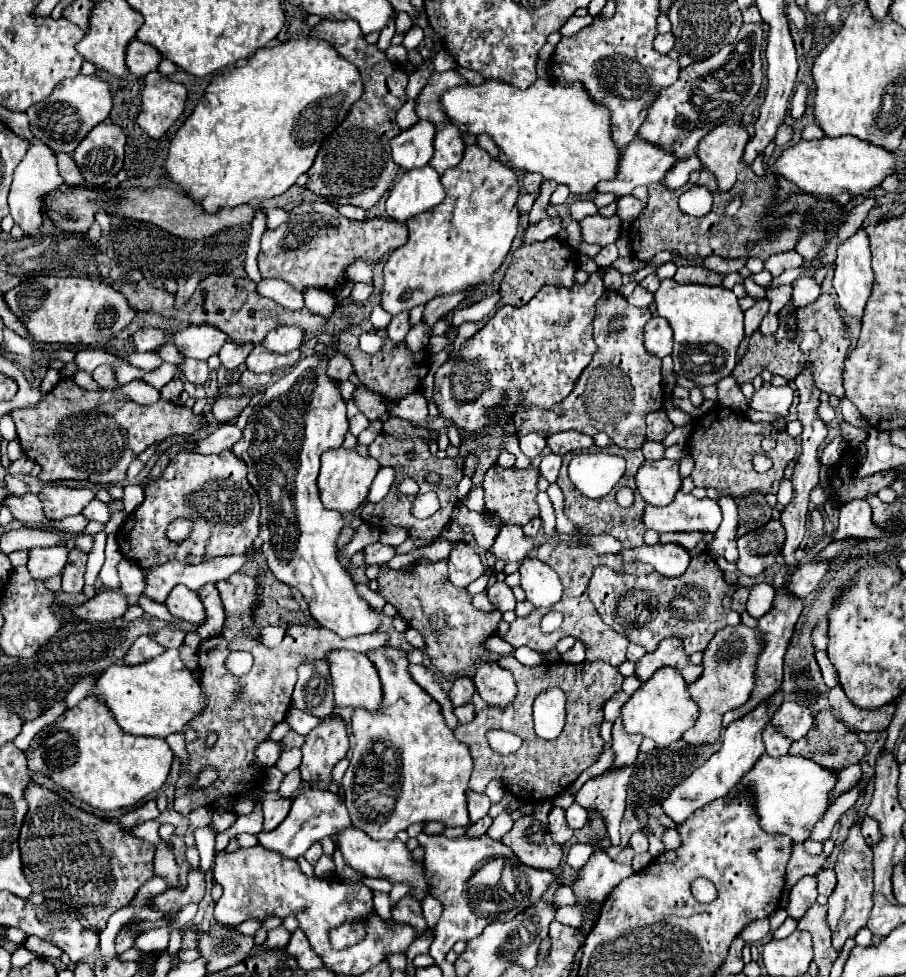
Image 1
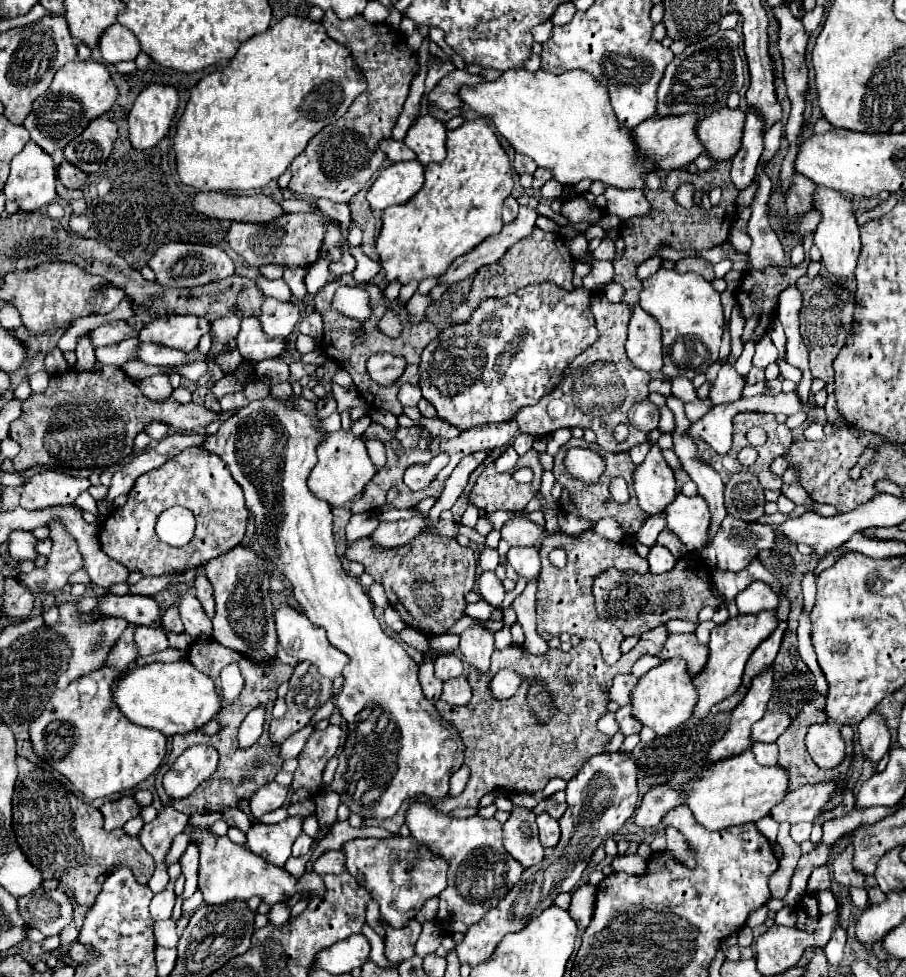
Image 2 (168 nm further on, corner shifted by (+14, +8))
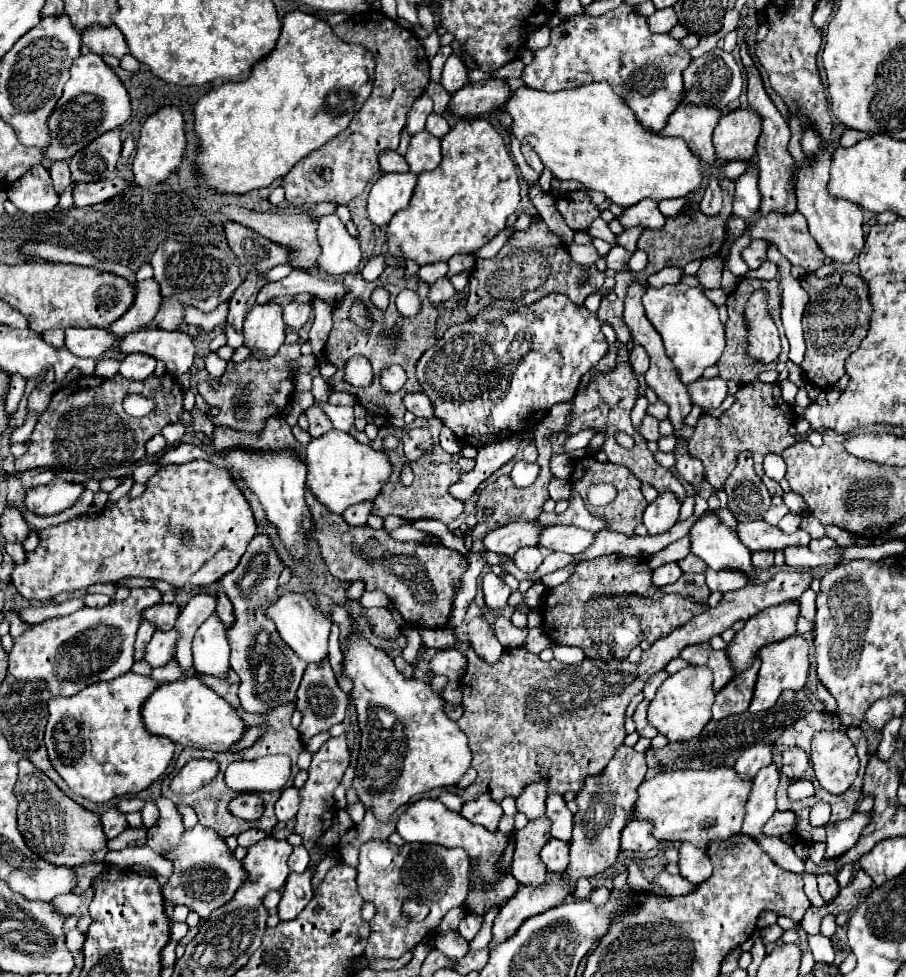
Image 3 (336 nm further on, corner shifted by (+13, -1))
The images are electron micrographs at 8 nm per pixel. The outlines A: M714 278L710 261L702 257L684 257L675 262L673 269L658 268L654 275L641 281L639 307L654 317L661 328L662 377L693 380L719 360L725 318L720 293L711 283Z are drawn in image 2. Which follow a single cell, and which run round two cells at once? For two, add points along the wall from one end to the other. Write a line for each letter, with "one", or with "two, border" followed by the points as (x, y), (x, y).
A: two, border (673, 270), (677, 272), (697, 272), (711, 281)

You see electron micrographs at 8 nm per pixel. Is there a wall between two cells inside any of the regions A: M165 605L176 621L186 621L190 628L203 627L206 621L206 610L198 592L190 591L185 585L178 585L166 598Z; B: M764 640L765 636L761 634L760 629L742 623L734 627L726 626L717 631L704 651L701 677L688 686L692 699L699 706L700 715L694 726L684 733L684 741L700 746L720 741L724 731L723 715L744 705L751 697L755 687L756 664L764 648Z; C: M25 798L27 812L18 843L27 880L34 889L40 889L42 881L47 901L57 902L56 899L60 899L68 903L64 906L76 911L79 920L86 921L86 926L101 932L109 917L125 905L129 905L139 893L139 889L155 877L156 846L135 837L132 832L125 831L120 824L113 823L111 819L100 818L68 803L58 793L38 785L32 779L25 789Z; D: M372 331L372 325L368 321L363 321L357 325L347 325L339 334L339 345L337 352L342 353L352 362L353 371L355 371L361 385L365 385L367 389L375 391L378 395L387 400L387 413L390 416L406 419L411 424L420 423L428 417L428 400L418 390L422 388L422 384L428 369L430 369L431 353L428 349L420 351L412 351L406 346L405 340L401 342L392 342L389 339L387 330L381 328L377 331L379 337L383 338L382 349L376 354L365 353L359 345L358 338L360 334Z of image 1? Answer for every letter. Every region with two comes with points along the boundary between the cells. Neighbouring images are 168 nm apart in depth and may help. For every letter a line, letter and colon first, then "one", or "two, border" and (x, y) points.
A: one
B: one
C: one
D: two, border (417, 391), (410, 392), (396, 401), (387, 402)

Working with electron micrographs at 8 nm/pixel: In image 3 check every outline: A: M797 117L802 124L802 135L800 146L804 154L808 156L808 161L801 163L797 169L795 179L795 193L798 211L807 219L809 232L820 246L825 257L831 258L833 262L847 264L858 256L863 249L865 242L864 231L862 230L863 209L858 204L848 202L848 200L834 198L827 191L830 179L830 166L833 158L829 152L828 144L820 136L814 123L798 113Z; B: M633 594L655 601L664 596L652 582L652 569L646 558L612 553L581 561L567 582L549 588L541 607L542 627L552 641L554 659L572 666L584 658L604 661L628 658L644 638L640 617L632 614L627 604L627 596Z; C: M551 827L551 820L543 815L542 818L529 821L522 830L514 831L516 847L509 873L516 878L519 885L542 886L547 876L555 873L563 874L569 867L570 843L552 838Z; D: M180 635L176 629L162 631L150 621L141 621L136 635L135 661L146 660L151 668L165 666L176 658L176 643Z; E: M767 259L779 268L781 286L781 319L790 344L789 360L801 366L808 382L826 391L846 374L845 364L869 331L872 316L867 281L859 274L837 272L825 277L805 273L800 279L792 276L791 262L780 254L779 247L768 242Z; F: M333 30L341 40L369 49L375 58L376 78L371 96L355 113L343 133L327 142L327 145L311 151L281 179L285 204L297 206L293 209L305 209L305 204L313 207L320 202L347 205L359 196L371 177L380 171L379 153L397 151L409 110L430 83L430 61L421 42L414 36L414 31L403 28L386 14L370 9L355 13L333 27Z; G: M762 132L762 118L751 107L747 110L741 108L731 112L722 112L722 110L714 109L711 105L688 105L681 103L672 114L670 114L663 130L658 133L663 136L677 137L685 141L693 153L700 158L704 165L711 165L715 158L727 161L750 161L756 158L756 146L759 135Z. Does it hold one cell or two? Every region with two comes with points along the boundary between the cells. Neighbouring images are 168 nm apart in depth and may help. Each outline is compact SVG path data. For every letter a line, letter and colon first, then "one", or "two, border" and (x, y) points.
A: one
B: two, border (552, 643), (577, 646), (586, 657)
C: two, border (551, 836), (539, 850), (540, 859), (550, 874)
D: two, border (156, 629), (144, 645), (142, 658)
E: two, border (800, 279), (800, 285), (809, 294), (801, 318), (805, 342), (801, 365)
F: one
G: two, border (723, 112), (711, 134), (711, 143), (716, 157)

